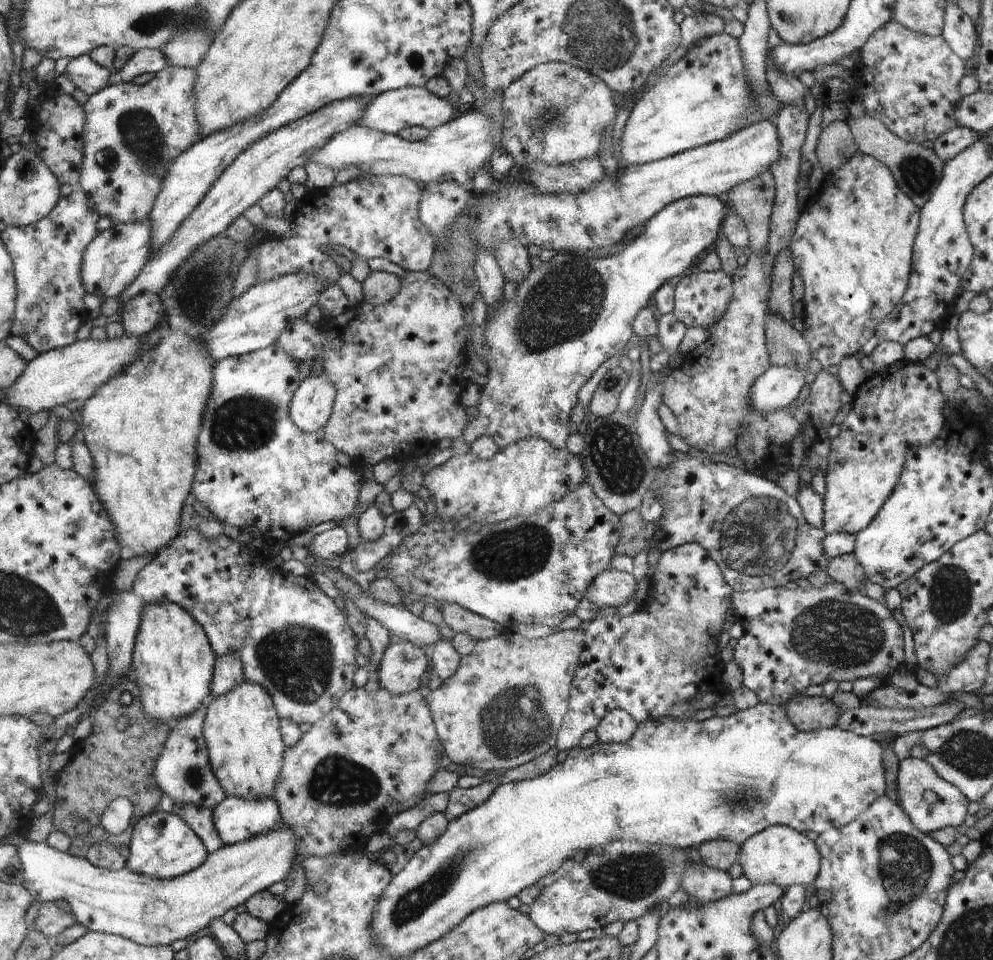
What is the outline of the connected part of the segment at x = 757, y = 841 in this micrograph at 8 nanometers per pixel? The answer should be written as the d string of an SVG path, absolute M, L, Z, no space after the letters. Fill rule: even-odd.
M773 825L753 835L748 842L740 845L737 861L743 868L743 874L752 883L774 884L789 887L792 884L802 886L814 883L820 874L821 855L815 842L808 839L805 833L786 825Z

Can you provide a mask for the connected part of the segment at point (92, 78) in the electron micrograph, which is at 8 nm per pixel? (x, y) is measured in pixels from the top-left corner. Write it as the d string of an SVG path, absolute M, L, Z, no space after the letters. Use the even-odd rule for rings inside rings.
M91 54L74 58L67 74L76 87L84 90L90 97L114 83L114 70L98 64Z

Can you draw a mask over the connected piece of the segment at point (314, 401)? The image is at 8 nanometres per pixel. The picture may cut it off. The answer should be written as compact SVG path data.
M327 373L319 376L310 374L306 377L306 384L298 388L298 396L294 397L294 424L298 425L304 432L316 432L324 428L333 414L333 404L336 402L337 388L330 380Z

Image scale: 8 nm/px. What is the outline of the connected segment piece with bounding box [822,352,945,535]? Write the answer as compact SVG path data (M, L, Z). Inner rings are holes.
M938 352L926 358L924 362L893 364L886 372L877 371L867 378L853 397L852 409L839 424L840 433L834 438L834 452L830 452L830 468L825 469L826 492L823 494L822 527L828 534L848 533L858 534L869 526L876 518L882 505L896 484L908 452L914 452L922 444L930 444L941 435L944 426L944 397L940 387L940 377L937 375Z

